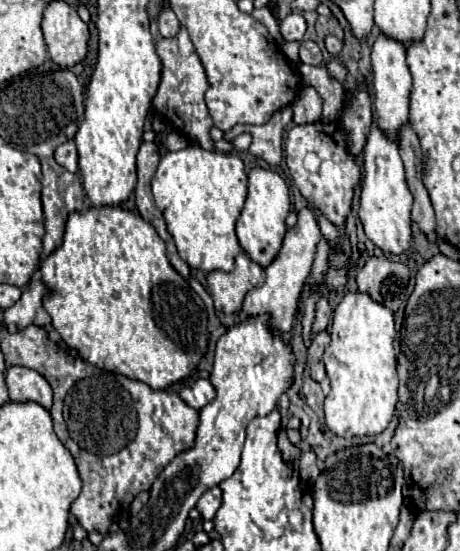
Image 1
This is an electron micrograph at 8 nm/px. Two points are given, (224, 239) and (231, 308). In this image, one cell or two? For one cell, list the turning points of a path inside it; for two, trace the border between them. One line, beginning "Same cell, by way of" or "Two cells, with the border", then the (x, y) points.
Two cells, with the border (205, 275), (210, 272), (215, 272), (216, 270), (222, 272), (231, 272), (235, 268), (236, 256), (238, 256), (238, 254), (241, 254), (243, 251)

